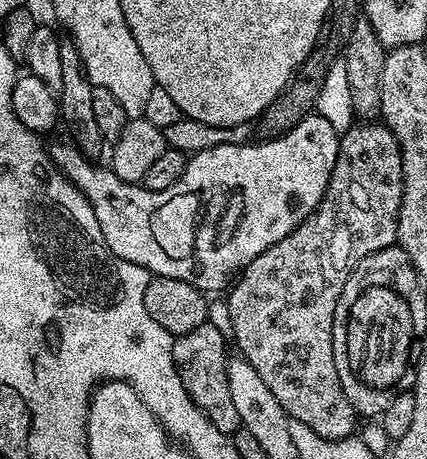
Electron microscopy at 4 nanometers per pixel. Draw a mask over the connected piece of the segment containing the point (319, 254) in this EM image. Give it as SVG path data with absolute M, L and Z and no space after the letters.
M380 120L357 121L340 134L334 172L330 172L326 192L311 216L241 270L234 285L227 291L228 315L232 325L230 338L240 349L237 350L239 357L245 358L254 372L262 376L262 384L274 392L274 400L282 404L293 422L301 422L309 435L317 434L326 440L353 437L355 430L352 429L356 426L358 415L350 400L346 400L346 392L338 380L338 368L334 364L332 326L336 301L359 262L382 248L397 245L403 191L402 152L394 132Z

